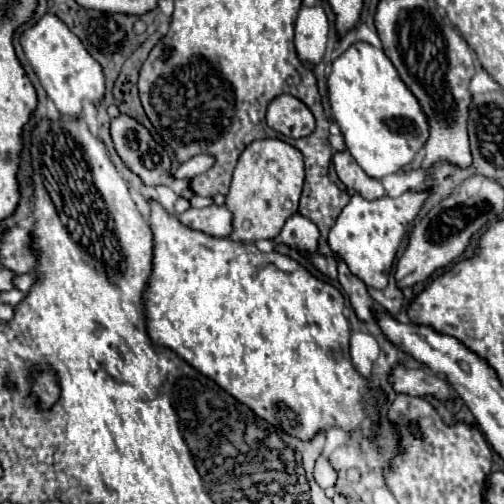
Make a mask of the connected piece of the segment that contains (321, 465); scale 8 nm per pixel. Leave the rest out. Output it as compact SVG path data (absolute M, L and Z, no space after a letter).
M320 456L320 458L316 460L314 478L316 478L316 482L318 482L320 488L334 486L334 482L336 482L336 478L338 478L338 476L336 476L336 470L330 466L330 462L328 462L324 456Z

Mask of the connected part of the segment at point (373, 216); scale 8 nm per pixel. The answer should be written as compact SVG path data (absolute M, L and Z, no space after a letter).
M430 188L422 192L406 190L398 198L390 198L388 194L384 194L378 200L366 200L358 192L352 192L350 202L342 208L336 224L328 234L328 244L332 252L338 254L348 264L350 272L358 276L364 284L380 290L386 288L402 238L430 194L432 194Z

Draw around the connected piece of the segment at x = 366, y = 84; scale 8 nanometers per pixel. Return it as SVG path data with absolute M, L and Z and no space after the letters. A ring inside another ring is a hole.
M354 42L332 60L326 86L332 116L342 130L346 148L368 176L382 178L396 174L414 160L416 150L420 150L428 138L428 122L418 100L406 90L406 84L398 78L398 72L380 48L368 42ZM400 120L408 120L412 130L402 130Z

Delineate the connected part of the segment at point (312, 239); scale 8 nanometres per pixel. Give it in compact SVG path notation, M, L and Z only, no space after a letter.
M294 214L286 220L282 232L274 239L274 243L275 245L286 244L290 248L306 250L308 254L316 254L318 240L320 240L320 232L316 224L300 214Z

